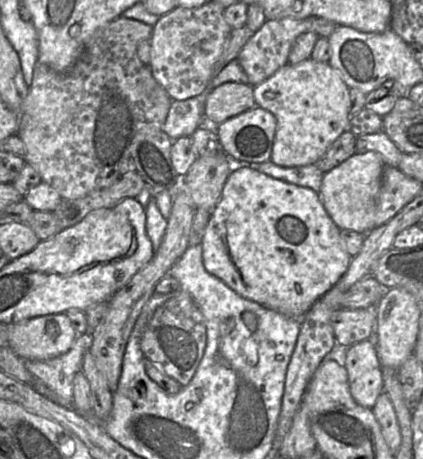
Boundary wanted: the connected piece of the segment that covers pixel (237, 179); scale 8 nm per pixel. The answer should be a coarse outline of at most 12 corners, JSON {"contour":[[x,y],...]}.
{"contour":[[232,171],[209,274],[303,318],[353,258],[319,193]]}

